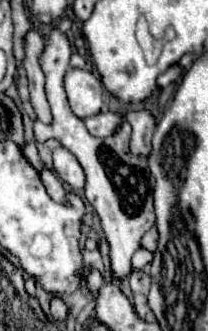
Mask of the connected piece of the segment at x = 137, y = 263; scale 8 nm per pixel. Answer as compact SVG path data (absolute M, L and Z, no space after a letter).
M140 248L133 255L131 259L132 268L134 270L141 270L146 264L150 263L153 260L153 253Z

